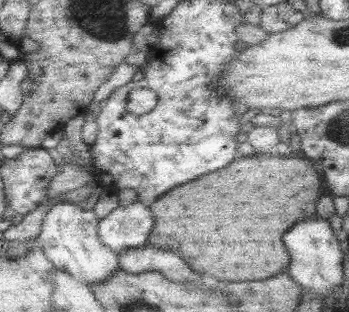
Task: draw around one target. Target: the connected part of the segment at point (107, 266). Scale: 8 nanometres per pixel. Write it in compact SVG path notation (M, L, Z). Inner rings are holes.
M69 201L54 205L45 213L40 233L36 238L42 246L46 259L59 271L68 273L86 285L97 285L119 271L119 256L106 247L98 237L101 219L93 210L84 210Z

